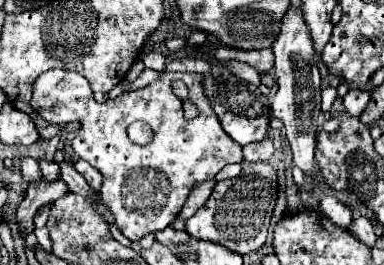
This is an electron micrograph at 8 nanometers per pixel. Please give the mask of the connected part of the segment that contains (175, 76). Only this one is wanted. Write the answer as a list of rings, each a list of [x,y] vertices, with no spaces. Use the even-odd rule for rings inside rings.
[[[61,68],[43,72],[33,84],[31,106],[48,123],[79,120],[83,124],[73,138],[73,152],[105,176],[101,198],[113,214],[117,228],[129,240],[139,240],[143,234],[167,228],[177,218],[195,182],[211,180],[223,166],[243,162],[243,148],[223,130],[205,94],[203,80],[203,74],[165,72],[161,80],[147,88],[123,92],[105,102],[93,98],[89,82],[81,74]],[[173,80],[183,80],[187,84],[187,98],[199,110],[195,118],[185,118],[183,100],[171,90]],[[135,120],[143,120],[153,128],[155,138],[151,144],[139,146],[129,140],[127,126]]]

